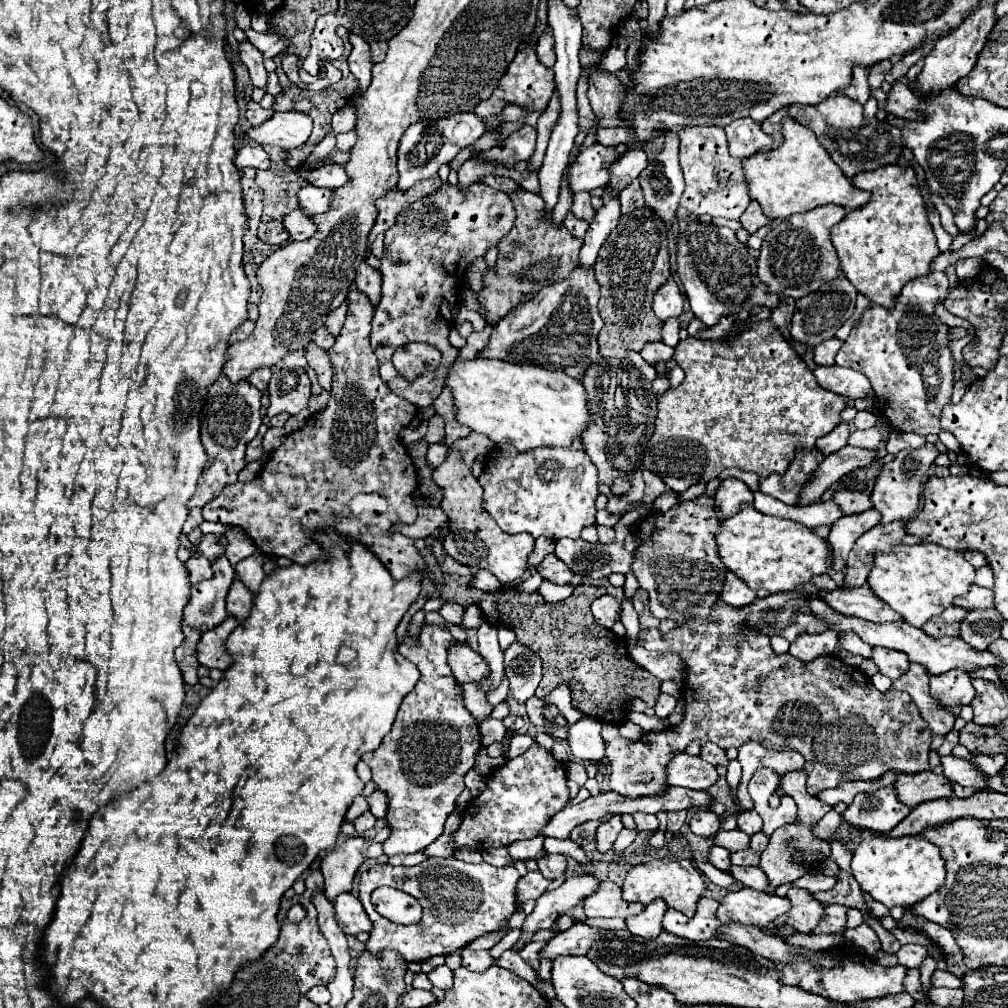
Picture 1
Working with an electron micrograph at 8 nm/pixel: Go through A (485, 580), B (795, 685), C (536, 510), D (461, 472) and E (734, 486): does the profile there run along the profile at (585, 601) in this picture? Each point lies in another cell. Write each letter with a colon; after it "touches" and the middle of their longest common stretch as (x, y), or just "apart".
A: touches (482, 590)
B: touches (611, 724)
C: apart
D: touches (451, 556)
E: apart

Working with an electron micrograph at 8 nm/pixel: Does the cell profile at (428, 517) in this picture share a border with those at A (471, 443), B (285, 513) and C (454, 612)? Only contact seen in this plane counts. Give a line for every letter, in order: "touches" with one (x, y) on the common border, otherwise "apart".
A: apart
B: touches (406, 524)
C: apart

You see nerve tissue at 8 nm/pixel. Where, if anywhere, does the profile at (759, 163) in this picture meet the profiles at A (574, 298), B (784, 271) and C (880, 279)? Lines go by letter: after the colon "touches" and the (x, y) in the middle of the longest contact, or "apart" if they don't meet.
A: apart
B: touches (813, 208)
C: touches (861, 189)

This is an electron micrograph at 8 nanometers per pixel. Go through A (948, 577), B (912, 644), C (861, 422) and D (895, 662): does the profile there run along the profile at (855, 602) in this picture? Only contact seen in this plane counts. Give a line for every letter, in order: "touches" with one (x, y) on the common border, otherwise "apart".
A: touches (885, 602)
B: touches (852, 615)
C: apart
D: apart

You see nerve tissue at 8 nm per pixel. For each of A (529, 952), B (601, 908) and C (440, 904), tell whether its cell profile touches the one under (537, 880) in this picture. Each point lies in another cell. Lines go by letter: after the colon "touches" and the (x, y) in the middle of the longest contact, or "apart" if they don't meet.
A: apart
B: apart
C: touches (516, 893)

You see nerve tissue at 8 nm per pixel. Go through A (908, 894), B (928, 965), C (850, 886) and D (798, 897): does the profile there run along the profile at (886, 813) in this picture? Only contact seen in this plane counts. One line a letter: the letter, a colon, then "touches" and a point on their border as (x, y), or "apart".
A: touches (873, 833)
B: apart
C: apart
D: apart

